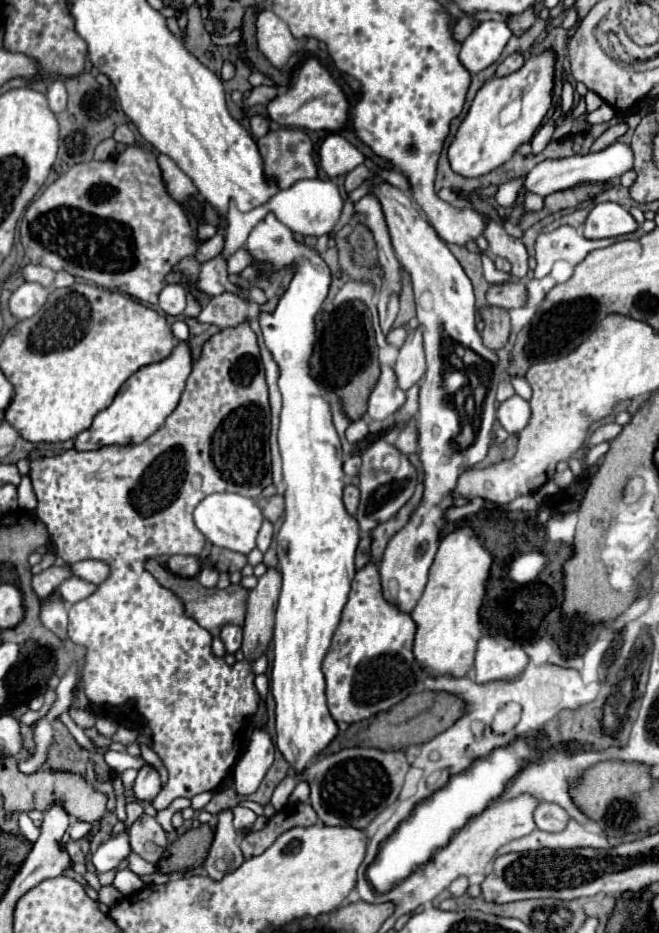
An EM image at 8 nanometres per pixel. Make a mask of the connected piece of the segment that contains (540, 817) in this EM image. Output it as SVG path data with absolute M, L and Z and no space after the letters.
M542 802L534 810L534 822L544 832L562 832L568 826L570 816L562 806L552 802Z

